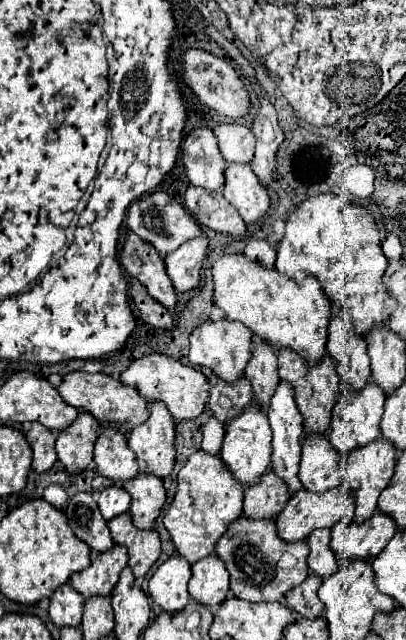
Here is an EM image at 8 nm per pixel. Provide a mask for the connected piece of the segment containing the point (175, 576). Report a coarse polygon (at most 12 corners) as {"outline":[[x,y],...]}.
{"outline":[[170,556],[150,578],[150,596],[164,612],[188,604],[190,564]]}

